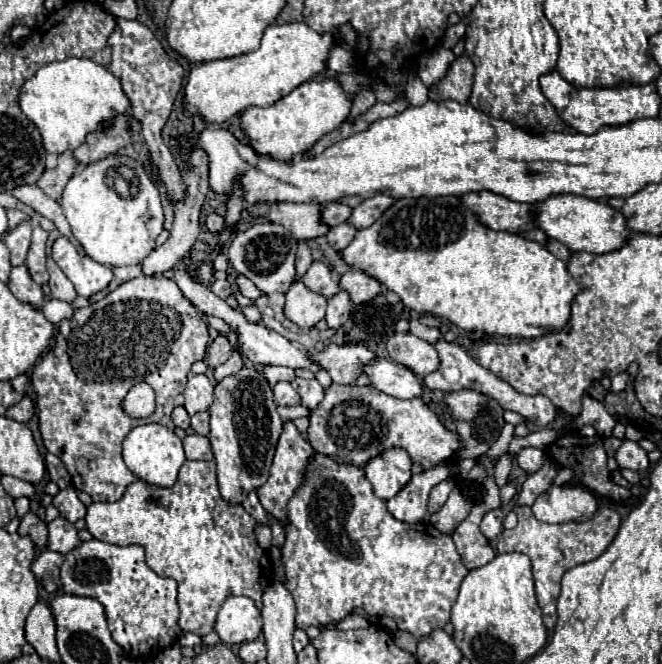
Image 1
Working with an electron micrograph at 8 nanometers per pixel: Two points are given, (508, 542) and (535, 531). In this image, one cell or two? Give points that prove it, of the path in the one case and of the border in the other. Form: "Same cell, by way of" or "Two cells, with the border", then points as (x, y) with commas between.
Same cell, by way of (521, 536)

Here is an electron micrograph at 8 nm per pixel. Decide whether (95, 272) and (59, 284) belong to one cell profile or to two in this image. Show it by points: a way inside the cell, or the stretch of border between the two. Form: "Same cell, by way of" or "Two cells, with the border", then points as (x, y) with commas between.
Two cells, with the border (60, 235), (52, 244), (51, 257), (60, 267), (60, 270), (68, 277), (68, 280), (74, 284), (79, 295)

